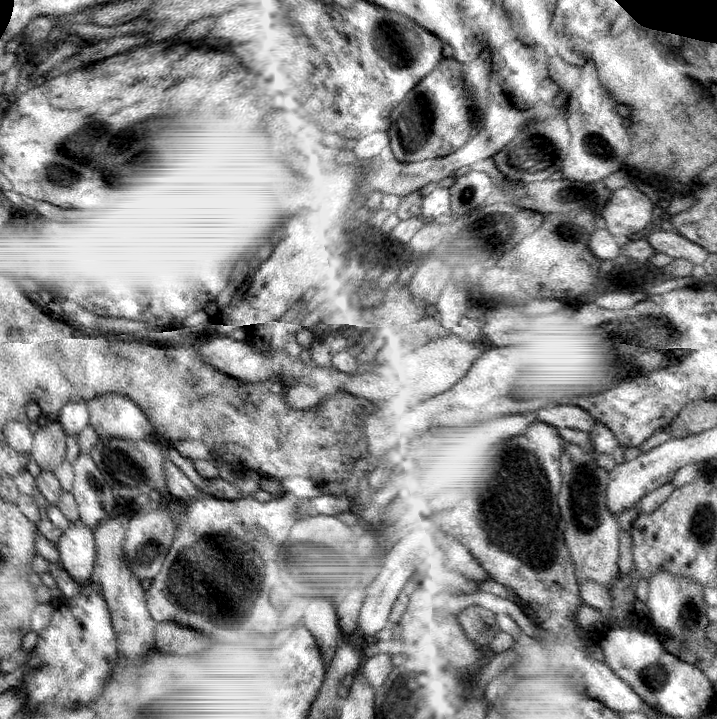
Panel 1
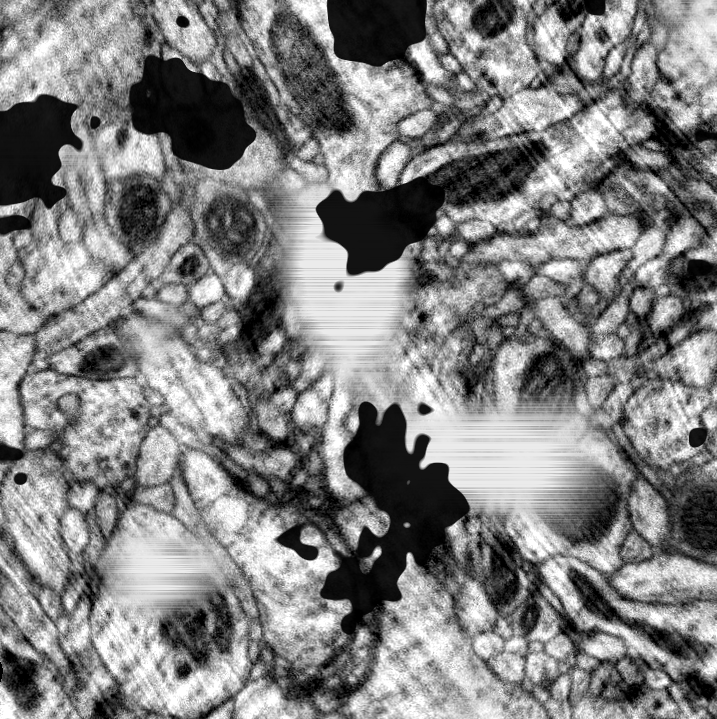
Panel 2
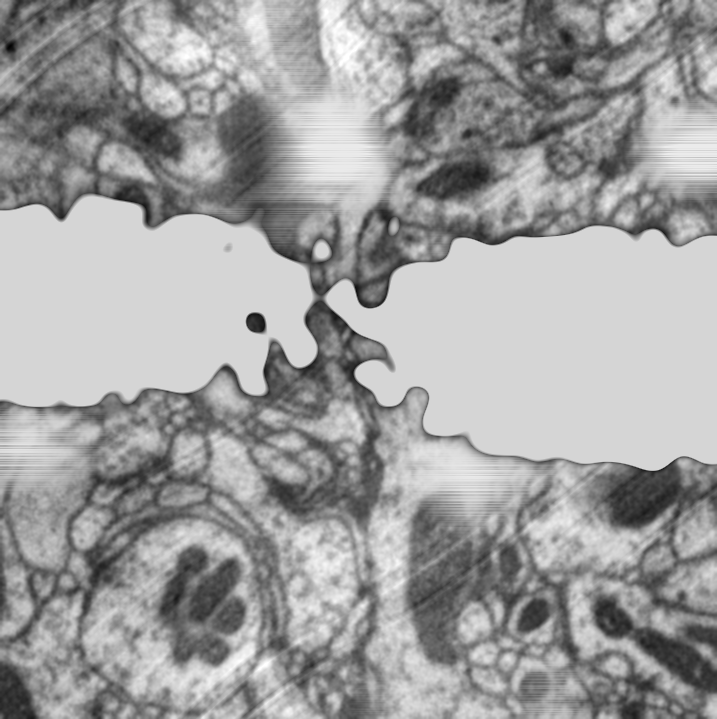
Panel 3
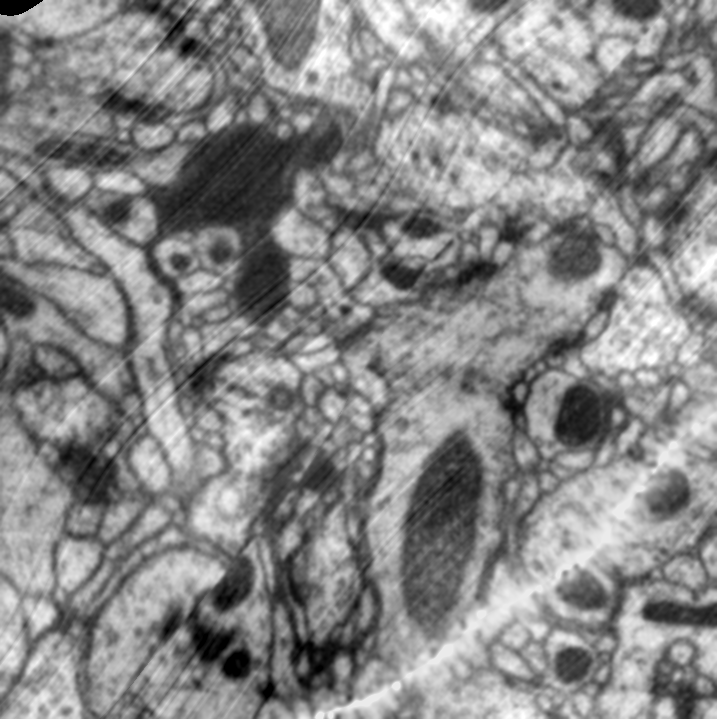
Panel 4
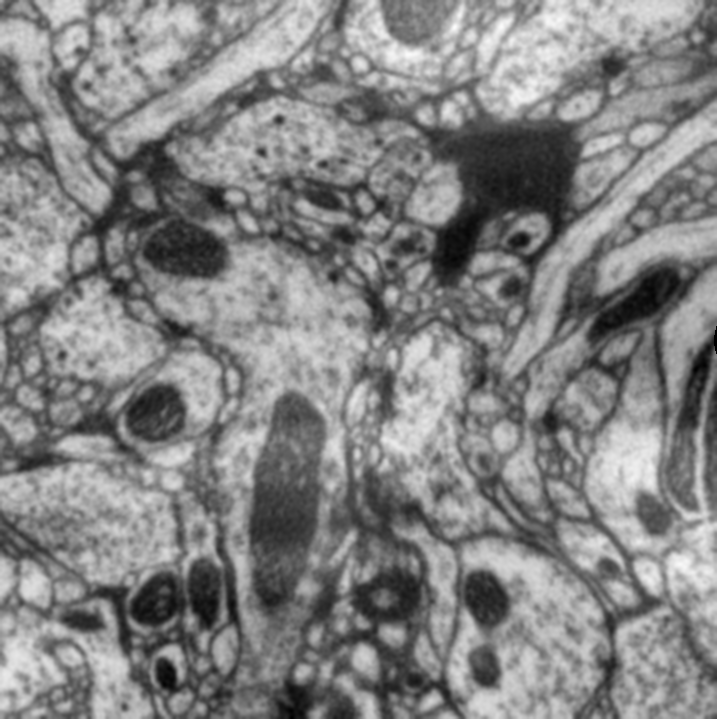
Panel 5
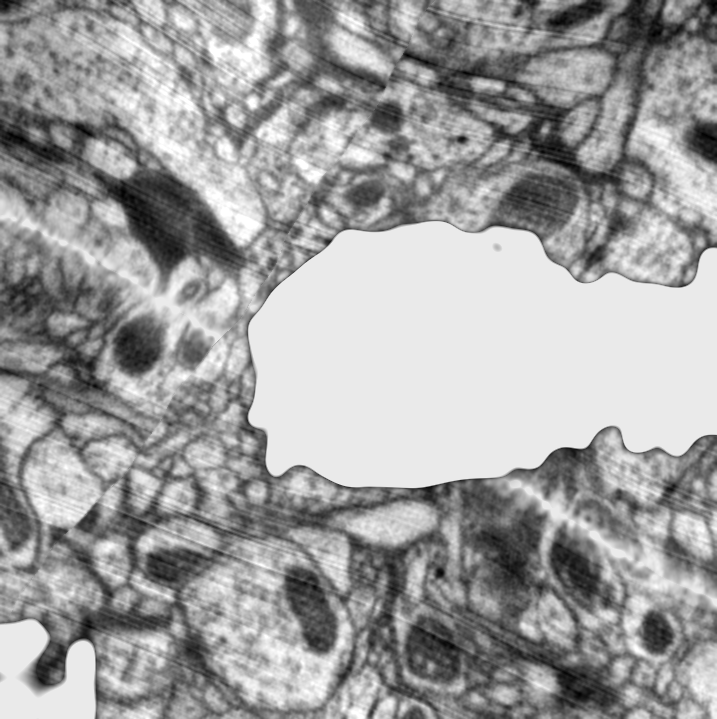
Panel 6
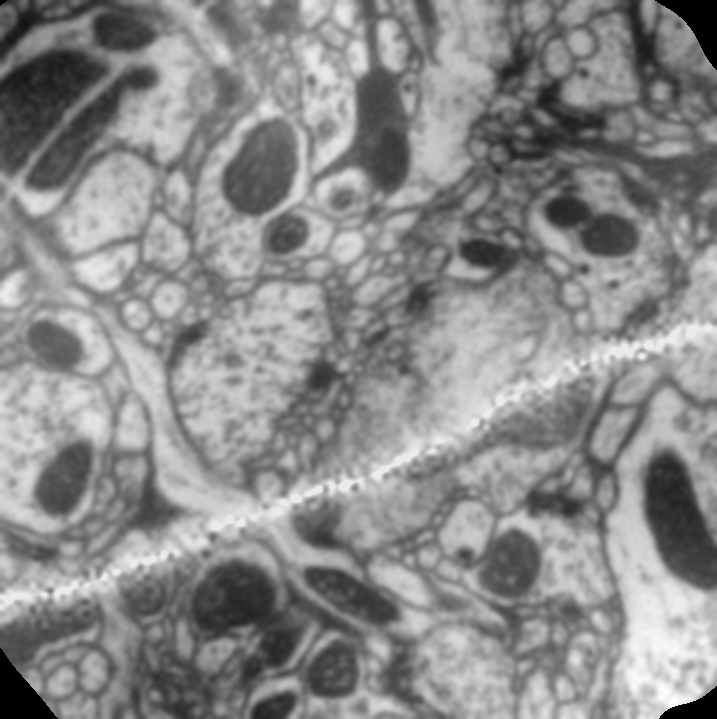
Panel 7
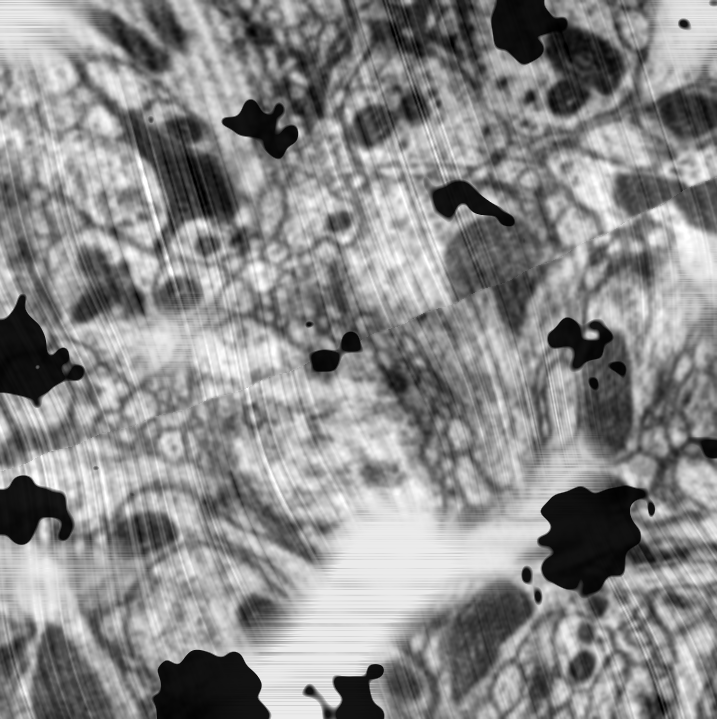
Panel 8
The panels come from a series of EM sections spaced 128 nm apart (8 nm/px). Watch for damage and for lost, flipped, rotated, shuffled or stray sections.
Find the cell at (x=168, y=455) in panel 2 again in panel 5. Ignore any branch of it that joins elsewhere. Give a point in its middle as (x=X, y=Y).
(x=503, y=435)

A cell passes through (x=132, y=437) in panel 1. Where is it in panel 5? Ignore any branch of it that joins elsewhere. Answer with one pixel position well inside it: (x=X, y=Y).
(x=223, y=650)

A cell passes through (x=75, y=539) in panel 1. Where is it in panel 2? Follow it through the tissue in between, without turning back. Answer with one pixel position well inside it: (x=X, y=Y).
(x=608, y=649)

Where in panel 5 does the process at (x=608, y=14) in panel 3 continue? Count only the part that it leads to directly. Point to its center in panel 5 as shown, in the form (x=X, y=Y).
(x=70, y=46)

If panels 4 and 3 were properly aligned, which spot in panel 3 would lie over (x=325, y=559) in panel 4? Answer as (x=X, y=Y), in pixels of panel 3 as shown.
(x=325, y=567)

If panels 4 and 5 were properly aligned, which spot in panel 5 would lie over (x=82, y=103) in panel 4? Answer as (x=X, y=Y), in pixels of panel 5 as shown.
(x=647, y=58)

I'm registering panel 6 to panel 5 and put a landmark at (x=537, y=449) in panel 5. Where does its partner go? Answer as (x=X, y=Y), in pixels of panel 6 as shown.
(x=182, y=466)

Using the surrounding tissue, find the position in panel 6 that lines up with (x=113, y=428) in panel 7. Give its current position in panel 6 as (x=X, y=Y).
(x=305, y=557)

